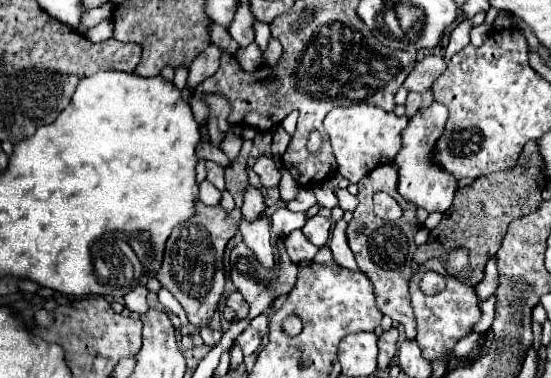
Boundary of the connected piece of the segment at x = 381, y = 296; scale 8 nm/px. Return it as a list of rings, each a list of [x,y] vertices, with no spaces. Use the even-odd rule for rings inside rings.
[[[382,164],[382,166],[374,168],[372,172],[368,172],[358,182],[358,188],[360,188],[360,192],[358,192],[358,206],[354,210],[354,218],[348,222],[346,236],[348,236],[348,246],[354,252],[358,270],[364,272],[372,280],[372,284],[374,284],[378,308],[386,316],[390,316],[392,320],[398,320],[404,326],[406,338],[414,340],[414,336],[416,336],[416,318],[414,318],[414,312],[412,312],[412,306],[410,306],[408,282],[410,282],[412,270],[414,270],[412,268],[412,256],[414,256],[414,250],[416,250],[414,234],[418,232],[421,224],[418,222],[418,218],[416,218],[416,206],[412,206],[412,202],[406,202],[396,192],[396,186],[398,186],[398,170],[396,170],[394,164]],[[376,192],[388,192],[390,196],[400,198],[404,214],[398,220],[394,220],[394,222],[384,222],[382,218],[378,218],[374,214],[374,210],[372,210],[372,196]],[[360,224],[366,226],[366,230],[362,234],[356,232],[356,228]]]

